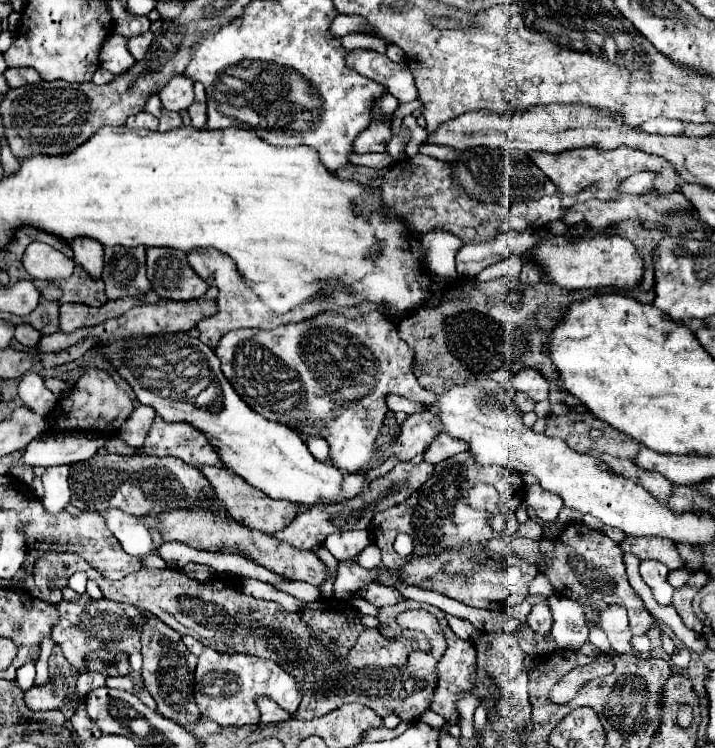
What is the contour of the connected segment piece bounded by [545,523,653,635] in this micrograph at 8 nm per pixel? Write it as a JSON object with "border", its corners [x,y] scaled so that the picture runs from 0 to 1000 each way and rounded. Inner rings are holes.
{"border":[[[815,699],[796,702],[785,710],[776,723],[776,737],[765,745],[762,769],[771,774],[779,793],[813,806],[813,809],[855,809],[869,806],[880,817],[880,838],[885,849],[905,846],[913,825],[902,814],[897,798],[885,790],[874,769],[871,739],[866,726],[855,723],[849,715],[832,707],[821,707]]]}

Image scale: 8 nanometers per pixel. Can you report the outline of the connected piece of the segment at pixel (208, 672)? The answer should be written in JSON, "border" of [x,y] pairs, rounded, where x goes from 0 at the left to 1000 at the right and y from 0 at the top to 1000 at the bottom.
{"border":[[[256,852],[256,860],[267,873],[278,878],[273,894],[273,937],[284,959],[306,967],[306,969],[359,969],[362,948],[357,945],[357,934],[362,929],[382,932],[401,953],[413,956],[421,940],[421,924],[407,902],[401,902],[387,886],[376,881],[362,881],[351,876],[306,876],[298,868],[287,868],[270,852]]]}

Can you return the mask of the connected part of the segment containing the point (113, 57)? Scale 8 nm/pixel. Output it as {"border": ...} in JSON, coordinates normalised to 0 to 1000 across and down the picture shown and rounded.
{"border":[[[155,44],[150,49],[138,76],[141,76],[141,90],[147,90],[155,98],[172,98],[189,84],[186,74],[178,68],[178,52],[164,44]]]}

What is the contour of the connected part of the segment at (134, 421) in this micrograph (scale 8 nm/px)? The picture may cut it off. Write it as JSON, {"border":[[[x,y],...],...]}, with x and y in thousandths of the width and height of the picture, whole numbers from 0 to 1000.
{"border":[[[194,541],[186,555],[180,557],[180,563],[169,571],[166,576],[166,584],[180,595],[180,598],[197,600],[200,590],[206,584],[206,576],[208,576],[208,568],[211,563],[217,560],[217,547],[214,544],[203,544],[203,541]]]}

